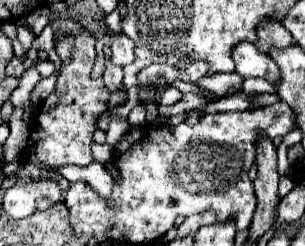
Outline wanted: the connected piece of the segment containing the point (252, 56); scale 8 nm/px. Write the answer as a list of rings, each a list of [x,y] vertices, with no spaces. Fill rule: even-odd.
[[[240,42],[232,48],[232,60],[236,62],[236,72],[242,78],[260,76],[268,80],[270,84],[274,78],[278,78],[278,66],[274,66],[274,60],[260,52],[252,42]]]

